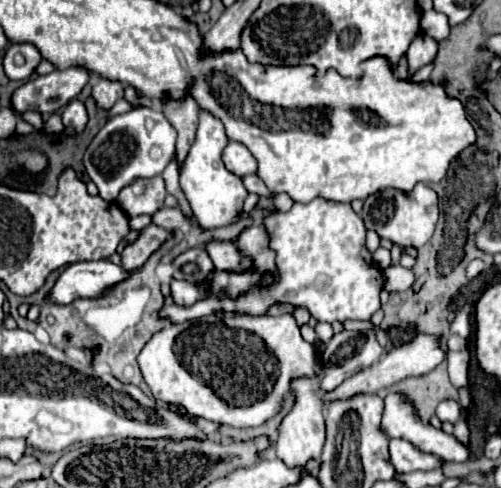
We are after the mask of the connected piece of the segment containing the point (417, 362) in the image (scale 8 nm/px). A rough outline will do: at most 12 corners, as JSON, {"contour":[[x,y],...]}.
{"contour":[[416,334],[344,380],[330,400],[424,376],[448,356],[438,334]]}

